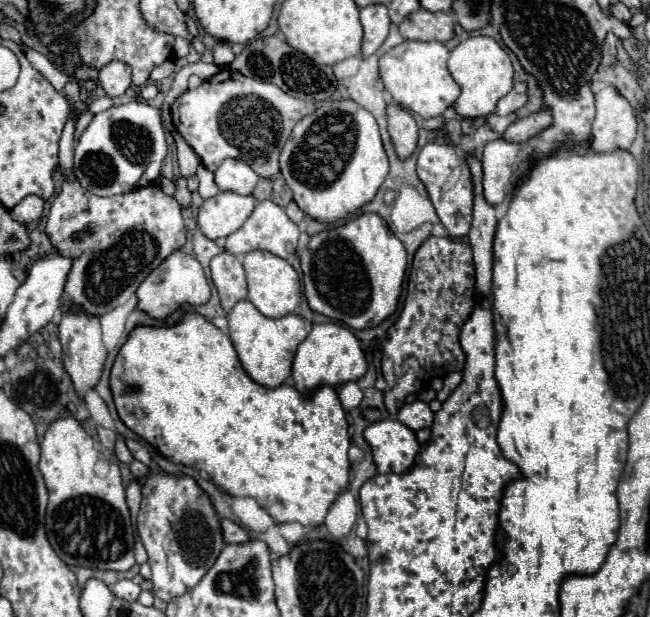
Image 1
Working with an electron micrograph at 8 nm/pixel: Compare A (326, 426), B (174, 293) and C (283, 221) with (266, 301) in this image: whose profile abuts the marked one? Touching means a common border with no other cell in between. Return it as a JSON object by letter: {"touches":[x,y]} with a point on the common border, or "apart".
{"A":"apart","B":"apart","C":{"touches":[273,254]}}

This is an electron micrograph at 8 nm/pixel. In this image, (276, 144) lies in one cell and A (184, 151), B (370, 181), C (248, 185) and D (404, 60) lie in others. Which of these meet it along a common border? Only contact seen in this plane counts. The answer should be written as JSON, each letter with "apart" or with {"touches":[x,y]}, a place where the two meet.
{"A":{"touches":[189,145]},"B":{"touches":[289,138]},"C":{"touches":[239,159]},"D":"apart"}

